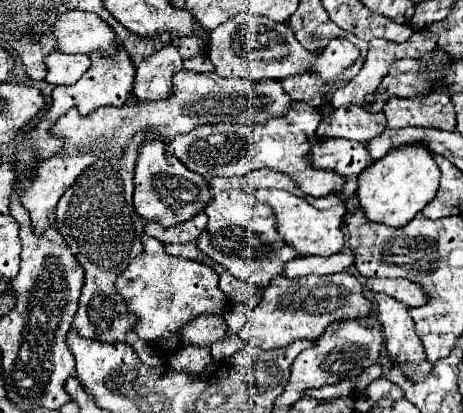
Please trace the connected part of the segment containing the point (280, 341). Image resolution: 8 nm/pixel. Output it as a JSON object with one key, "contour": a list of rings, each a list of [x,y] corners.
{"contour":[[[339,272],[327,276],[303,276],[295,280],[277,276],[265,290],[261,304],[255,306],[249,314],[249,320],[241,328],[239,336],[252,347],[273,350],[283,348],[295,340],[317,340],[331,322],[351,318],[361,320],[367,318],[369,312],[371,302],[363,296],[363,288],[353,274]]]}

